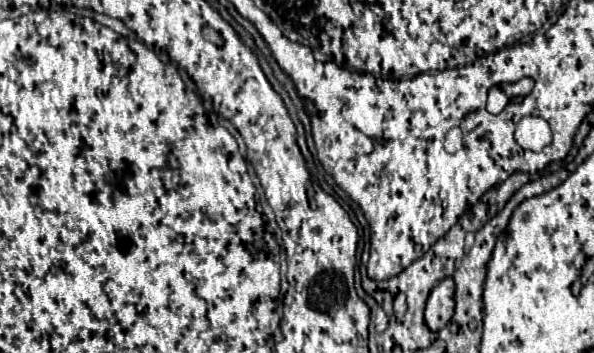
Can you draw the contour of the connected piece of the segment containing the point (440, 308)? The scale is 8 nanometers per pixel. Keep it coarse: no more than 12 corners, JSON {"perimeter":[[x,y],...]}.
{"perimeter":[[454,280],[428,296],[424,320],[442,330],[454,314]]}

